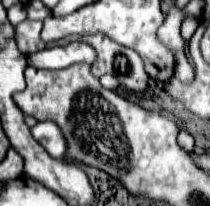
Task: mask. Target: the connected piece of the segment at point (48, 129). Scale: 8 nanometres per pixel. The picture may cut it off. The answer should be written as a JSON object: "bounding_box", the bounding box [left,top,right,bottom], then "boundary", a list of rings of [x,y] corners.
{"bounding_box":[32,122,66,158],"boundary":[[[38,122],[32,128],[32,136],[52,158],[64,158],[66,142],[58,126],[54,126],[54,122]]]}

